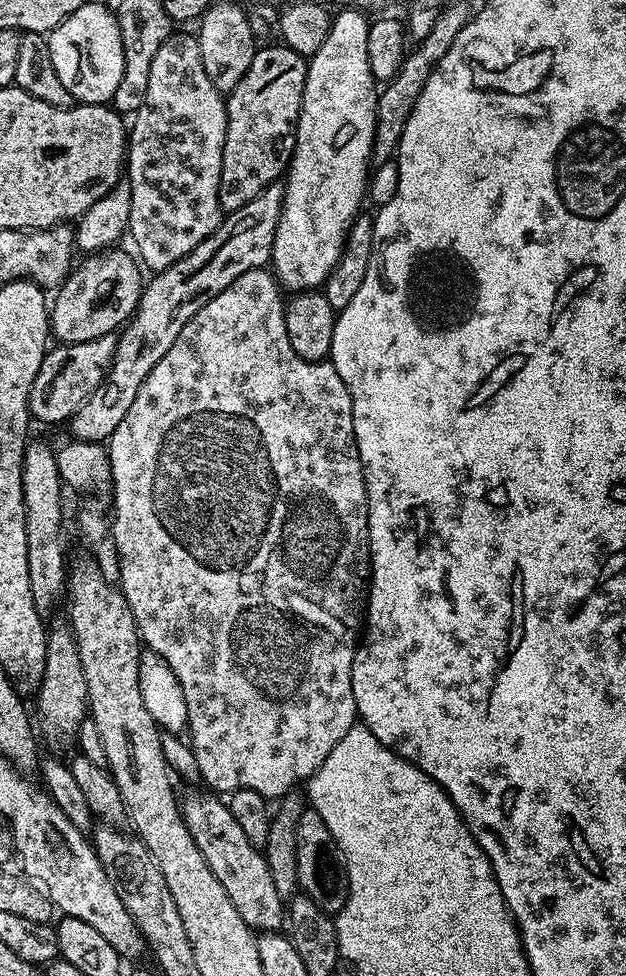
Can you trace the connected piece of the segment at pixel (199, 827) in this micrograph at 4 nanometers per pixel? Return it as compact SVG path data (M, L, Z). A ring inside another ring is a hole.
M196 786L189 788L192 789L182 796L184 821L198 850L202 850L202 858L206 858L208 869L212 871L214 878L218 878L218 882L222 882L222 890L230 894L234 910L242 914L249 928L257 933L277 931L281 927L279 924L285 923L286 908L274 890L270 878L270 866L263 851L246 838L242 826L234 822L234 814L230 814L223 799L217 798L208 790L199 792Z

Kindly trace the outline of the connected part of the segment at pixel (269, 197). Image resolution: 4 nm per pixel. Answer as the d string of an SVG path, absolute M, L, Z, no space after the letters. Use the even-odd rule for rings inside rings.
M283 183L271 184L261 196L246 202L246 206L237 212L227 213L221 219L218 230L194 246L186 258L155 273L152 280L145 283L136 312L119 333L107 378L72 415L70 427L75 439L90 443L107 442L114 430L118 430L122 418L126 418L126 410L130 410L142 382L146 382L146 374L150 374L150 370L162 362L166 350L170 350L178 334L182 334L182 326L186 326L186 322L190 322L190 318L194 318L194 314L198 314L198 310L202 310L210 298L222 294L222 290L226 290L234 278L255 268L265 267L271 261L274 234L278 230L283 205Z

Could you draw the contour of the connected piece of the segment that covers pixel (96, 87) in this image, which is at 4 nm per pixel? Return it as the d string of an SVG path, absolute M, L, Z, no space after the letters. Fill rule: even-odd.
M86 2L62 22L48 36L50 62L54 62L54 71L58 74L62 86L70 90L73 101L82 104L108 104L114 98L114 90L122 83L122 70L126 70L126 54L122 46L122 30L116 21L116 13L104 4Z

